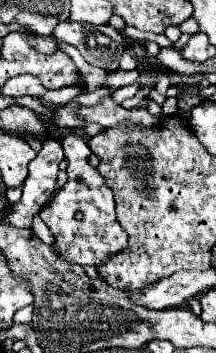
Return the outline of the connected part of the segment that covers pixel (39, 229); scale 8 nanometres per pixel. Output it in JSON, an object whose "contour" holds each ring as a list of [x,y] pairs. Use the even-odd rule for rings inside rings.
{"contour":[[[35,217],[35,221],[33,221],[33,233],[35,233],[45,245],[53,245],[53,233],[45,227],[45,223],[43,223],[39,217]]]}

